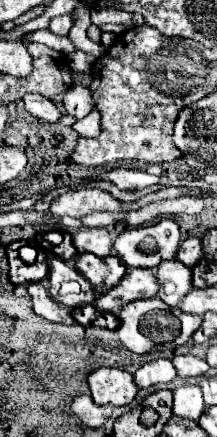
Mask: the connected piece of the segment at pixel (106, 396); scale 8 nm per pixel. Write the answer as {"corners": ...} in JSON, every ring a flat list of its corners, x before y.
{"corners":[[98,368,88,374,88,388,94,404,104,406,126,406,134,400,138,386,134,384,132,374,116,368]]}

